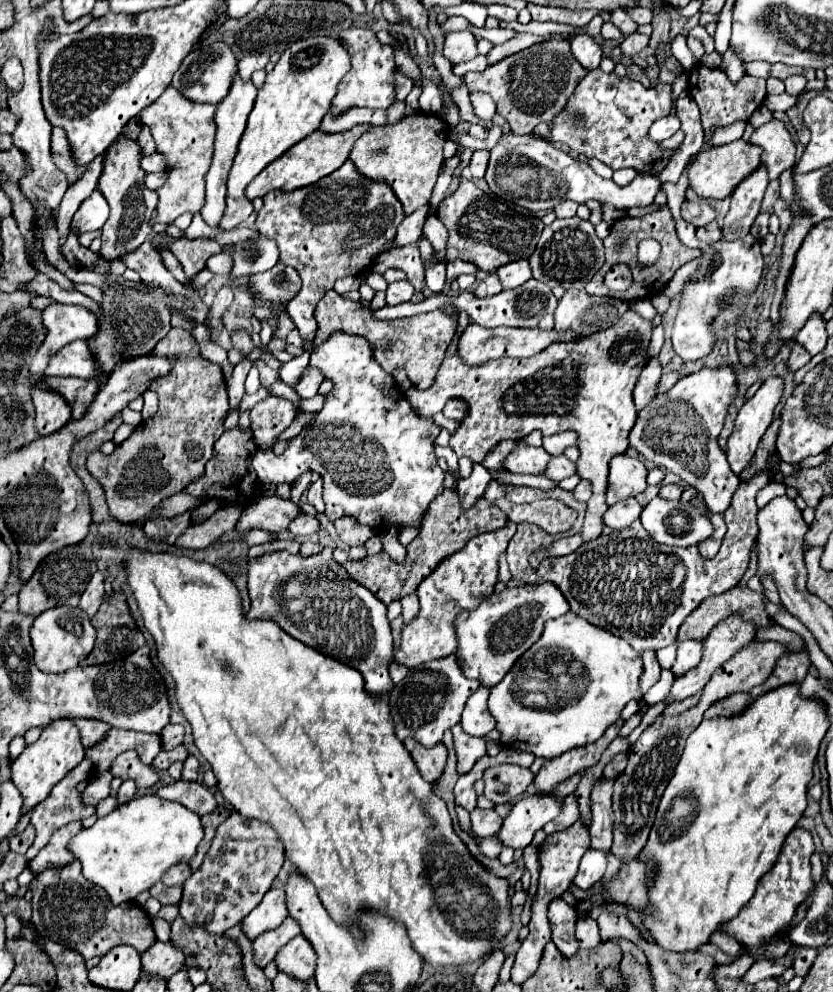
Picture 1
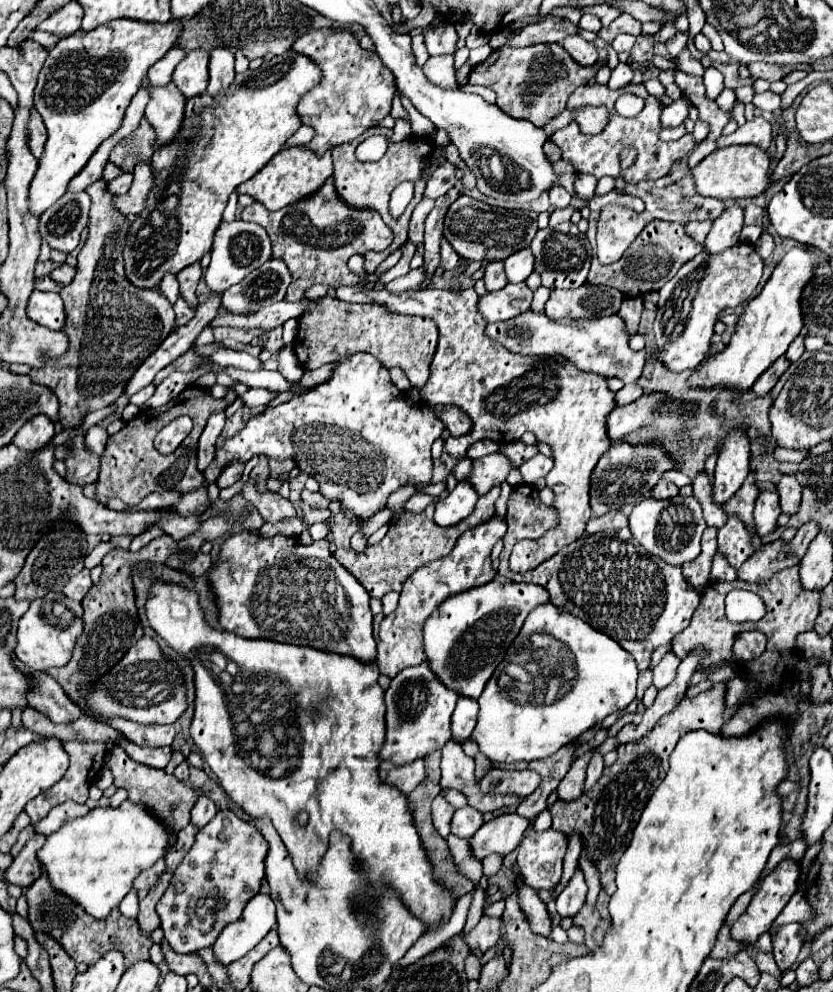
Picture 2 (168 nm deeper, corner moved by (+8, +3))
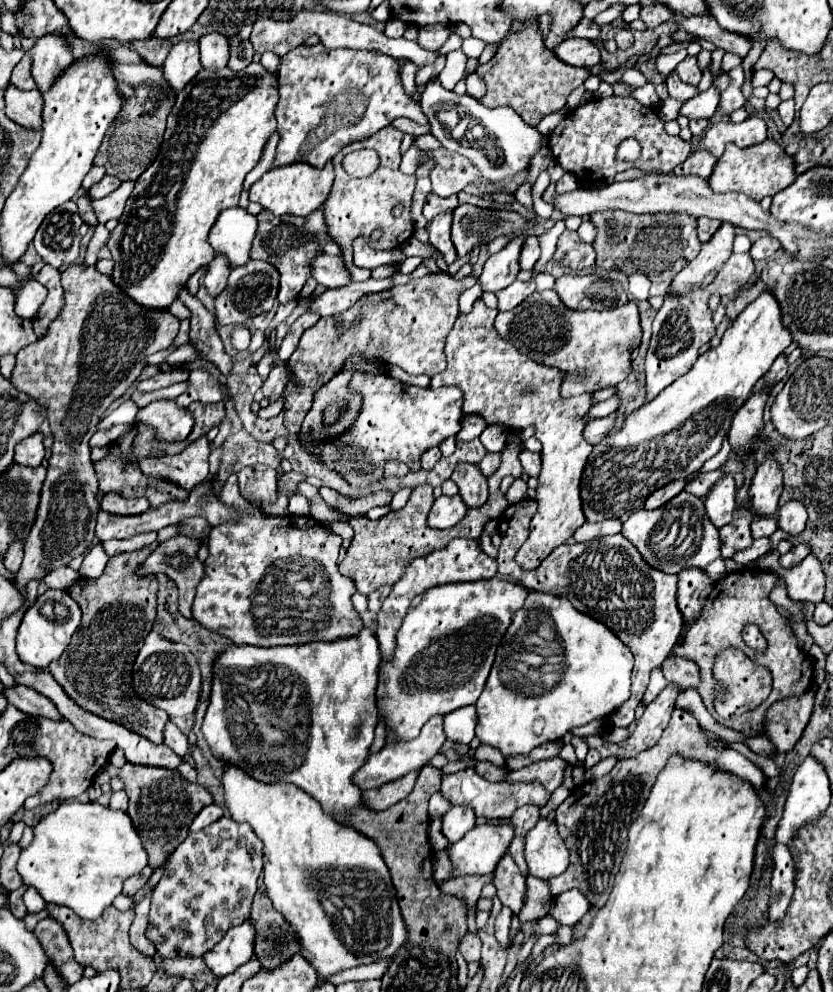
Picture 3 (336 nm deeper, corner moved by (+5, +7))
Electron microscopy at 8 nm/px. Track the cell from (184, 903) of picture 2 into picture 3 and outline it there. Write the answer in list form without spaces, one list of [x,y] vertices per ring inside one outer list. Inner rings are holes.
[[[222,818],[218,822],[212,822],[210,826],[202,828],[200,832],[192,832],[168,858],[166,862],[166,868],[164,868],[164,874],[160,878],[160,882],[154,886],[152,890],[152,904],[150,904],[150,924],[146,928],[146,936],[148,940],[156,946],[158,954],[164,956],[164,958],[178,958],[178,956],[202,956],[204,952],[212,950],[220,940],[222,936],[232,928],[232,926],[238,926],[242,922],[248,920],[250,916],[250,908],[252,908],[252,898],[256,894],[256,880],[262,872],[262,842],[258,840],[258,836],[252,832],[252,828],[248,824],[238,824],[234,822],[232,818]]]

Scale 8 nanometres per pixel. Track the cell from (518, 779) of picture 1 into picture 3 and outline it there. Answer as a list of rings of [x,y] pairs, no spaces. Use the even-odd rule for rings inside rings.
[[[550,758],[550,760],[540,760],[536,764],[530,764],[522,770],[516,772],[508,772],[508,782],[532,782],[532,780],[540,780],[542,786],[548,792],[554,792],[562,780],[564,780],[564,772],[566,772],[568,764],[562,758]]]

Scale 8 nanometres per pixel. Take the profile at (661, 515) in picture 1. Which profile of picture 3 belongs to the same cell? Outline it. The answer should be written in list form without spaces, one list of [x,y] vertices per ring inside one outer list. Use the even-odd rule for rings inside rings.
[[[680,492],[668,504],[656,510],[634,512],[622,528],[622,534],[638,548],[640,556],[666,574],[678,574],[682,568],[706,568],[712,560],[720,558],[718,528],[708,520],[704,502],[690,492]]]

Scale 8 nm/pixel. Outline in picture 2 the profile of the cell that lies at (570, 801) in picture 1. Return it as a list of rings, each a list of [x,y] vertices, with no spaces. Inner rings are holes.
[[[727,680],[713,684],[709,690],[701,692],[695,698],[683,698],[673,712],[669,712],[659,720],[659,724],[655,724],[649,736],[643,736],[643,740],[637,740],[635,744],[621,744],[617,748],[619,752],[617,762],[611,768],[605,768],[603,778],[595,784],[591,792],[583,794],[575,802],[565,802],[559,798],[549,808],[553,816],[553,830],[559,830],[563,834],[571,834],[575,830],[581,834],[581,840],[587,842],[587,846],[593,850],[593,862],[601,872],[601,886],[607,890],[607,894],[615,892],[617,862],[627,850],[627,844],[631,844],[631,836],[643,808],[647,806],[655,788],[661,784],[663,776],[667,774],[669,756],[679,736],[693,728],[721,734],[723,712],[727,708],[725,692],[727,692]]]

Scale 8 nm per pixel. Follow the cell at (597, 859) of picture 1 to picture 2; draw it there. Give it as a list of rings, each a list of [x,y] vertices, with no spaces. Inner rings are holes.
[[[577,868],[573,878],[569,880],[567,888],[557,896],[557,912],[565,918],[565,916],[575,916],[587,896],[587,884],[585,884],[585,876],[583,870]]]

